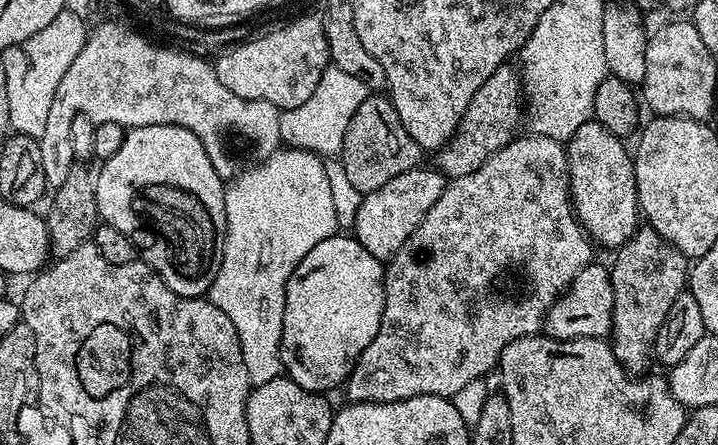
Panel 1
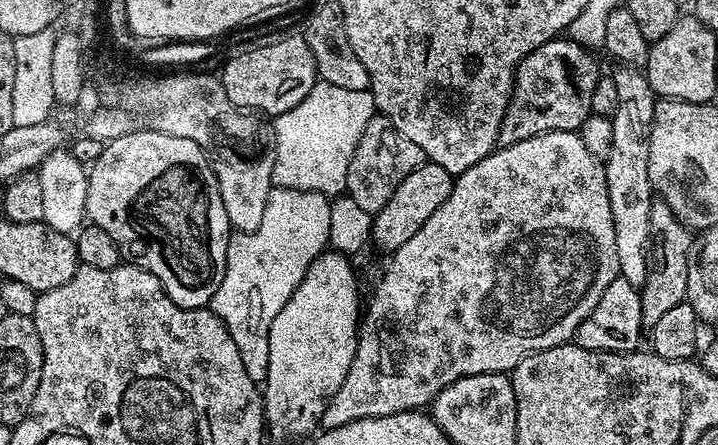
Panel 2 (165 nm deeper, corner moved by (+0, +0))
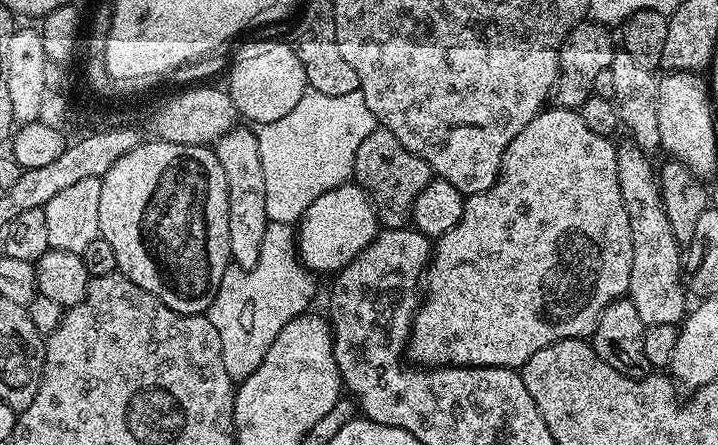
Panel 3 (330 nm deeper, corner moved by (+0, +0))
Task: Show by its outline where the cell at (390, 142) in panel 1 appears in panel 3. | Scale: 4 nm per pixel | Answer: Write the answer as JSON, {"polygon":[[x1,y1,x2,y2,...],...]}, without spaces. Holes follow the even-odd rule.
{"polygon":[[379,126,370,134,366,134,362,146,358,146,358,154,354,158,352,174,355,183,359,184,372,199,372,205,376,207,377,221,384,228,409,227,412,218,412,207,418,198,418,194,422,194,422,190,426,190,428,183,434,179,432,167,425,160,418,158,418,154,406,150,406,146,402,146,402,142,398,142,398,138,394,138,394,134,390,134,390,130]]}

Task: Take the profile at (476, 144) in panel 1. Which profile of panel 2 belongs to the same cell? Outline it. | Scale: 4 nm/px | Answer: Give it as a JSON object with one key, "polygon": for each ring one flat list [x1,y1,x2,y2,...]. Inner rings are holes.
{"polygon":[[557,38,538,46,538,50,530,50,530,54,526,54,526,58,522,58,516,67,516,80,512,83,512,96,508,99,506,114,502,118,499,143,506,145,522,142,526,138,534,138,534,134,547,132,577,131,582,122,586,122,586,118,592,115,590,97,594,95,594,86,602,75,596,55,593,49,571,38]]}

